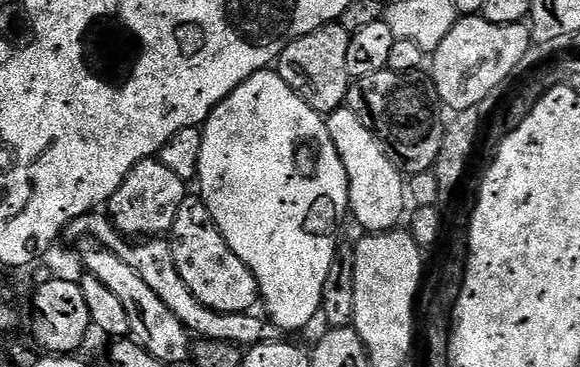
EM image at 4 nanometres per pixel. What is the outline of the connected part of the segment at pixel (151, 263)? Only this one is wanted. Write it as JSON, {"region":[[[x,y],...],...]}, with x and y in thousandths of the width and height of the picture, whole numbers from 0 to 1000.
{"region":[[[174,575],[148,580],[145,591],[121,602],[116,635],[126,646],[153,643],[153,651],[176,678],[188,678],[198,695],[205,695],[205,706],[212,706],[212,717],[219,717],[219,728],[226,728],[226,738],[233,738],[233,749],[240,749],[240,760],[247,760],[247,771],[253,771],[253,782],[260,782],[260,793],[267,793],[267,804],[281,815],[284,834],[302,856],[302,869],[309,869],[309,880],[316,880],[316,891],[326,899],[334,921],[384,924],[388,935],[405,935],[417,946],[448,940],[452,929],[486,926],[486,896],[455,861],[434,864],[438,856],[429,847],[379,853],[364,847],[364,837],[350,837],[350,826],[343,826],[343,815],[336,815],[336,804],[322,793],[316,749],[309,749],[309,736],[302,728],[295,673],[283,643],[231,657],[217,651]]]}

